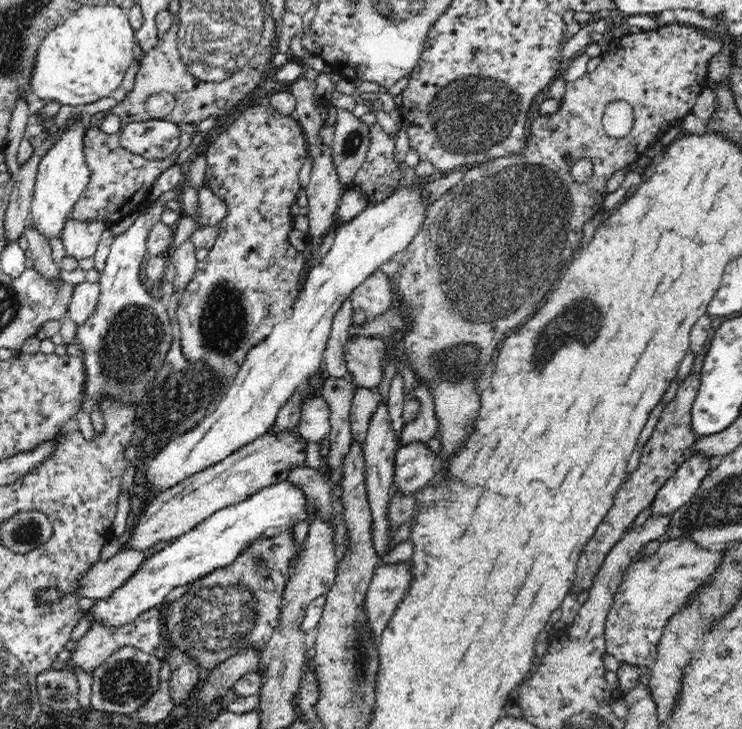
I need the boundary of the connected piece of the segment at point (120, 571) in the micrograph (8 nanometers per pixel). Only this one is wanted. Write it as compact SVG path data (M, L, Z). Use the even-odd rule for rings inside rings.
M120 550L112 558L92 564L76 580L78 598L106 598L140 568L146 556L140 550Z

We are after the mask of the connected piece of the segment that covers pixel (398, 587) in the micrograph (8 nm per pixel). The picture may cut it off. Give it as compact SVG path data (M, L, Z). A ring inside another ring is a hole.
M409 561L381 564L375 568L368 585L365 610L373 638L378 640L412 582Z

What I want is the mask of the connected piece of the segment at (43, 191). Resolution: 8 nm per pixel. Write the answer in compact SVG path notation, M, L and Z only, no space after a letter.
M82 117L68 120L66 127L63 130L58 130L57 137L51 147L41 156L37 177L35 178L29 224L32 224L39 233L44 234L44 237L48 240L60 238L61 232L66 229L66 222L70 220L76 201L89 183L90 169L86 164L84 141L82 141L84 134L84 120Z

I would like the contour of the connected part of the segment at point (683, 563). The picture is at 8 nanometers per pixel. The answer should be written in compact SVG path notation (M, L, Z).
M686 538L668 540L656 554L638 557L624 571L605 622L605 652L620 663L651 668L667 620L707 583L723 559L722 550L706 550Z

